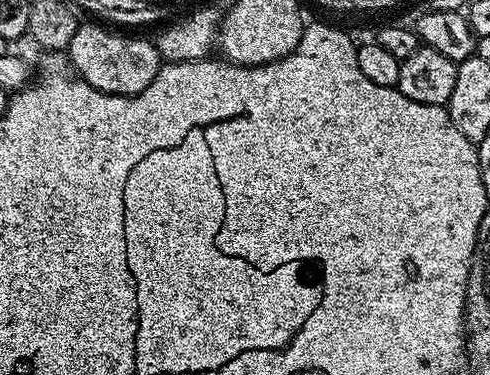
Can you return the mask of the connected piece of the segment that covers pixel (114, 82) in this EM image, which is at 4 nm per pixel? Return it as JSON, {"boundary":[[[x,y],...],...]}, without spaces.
{"boundary":[[[83,21],[72,36],[68,51],[70,62],[75,66],[77,77],[92,88],[109,94],[142,94],[152,80],[156,80],[158,71],[164,65],[164,59],[158,52],[157,45],[146,38],[129,38],[129,33],[117,29],[93,26]]]}

